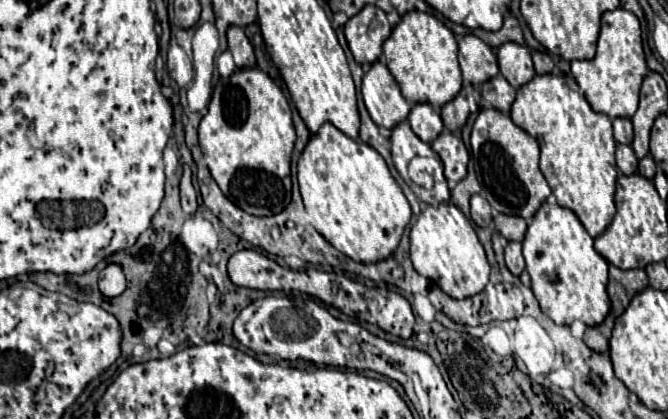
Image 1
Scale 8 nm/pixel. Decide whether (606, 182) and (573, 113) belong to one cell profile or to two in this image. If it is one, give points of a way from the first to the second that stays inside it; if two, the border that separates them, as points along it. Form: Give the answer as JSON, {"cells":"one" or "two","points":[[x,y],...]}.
{"cells":"one","points":[[598,162]]}

